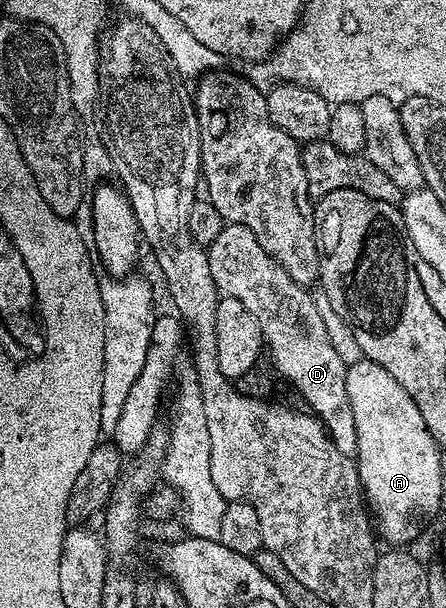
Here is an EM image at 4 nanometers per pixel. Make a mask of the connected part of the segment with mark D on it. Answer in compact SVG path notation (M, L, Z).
M224 225L221 236L213 240L213 244L206 247L207 259L209 260L209 272L213 272L213 280L217 284L220 295L241 300L249 312L257 320L257 324L263 333L266 347L275 347L275 355L278 359L278 373L291 381L290 388L296 395L310 399L312 405L320 410L327 423L331 426L332 434L339 443L340 450L353 449L358 454L357 423L353 421L353 407L349 405L349 391L345 389L345 376L347 375L346 364L337 356L333 349L333 343L329 340L329 332L325 332L325 320L321 320L321 312L317 312L317 304L312 291L306 286L297 284L265 248L244 226Z

